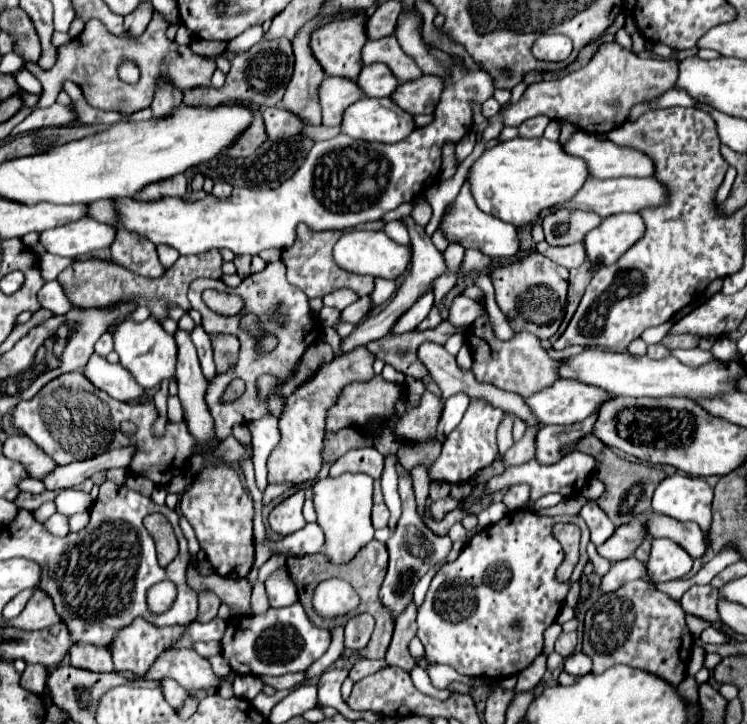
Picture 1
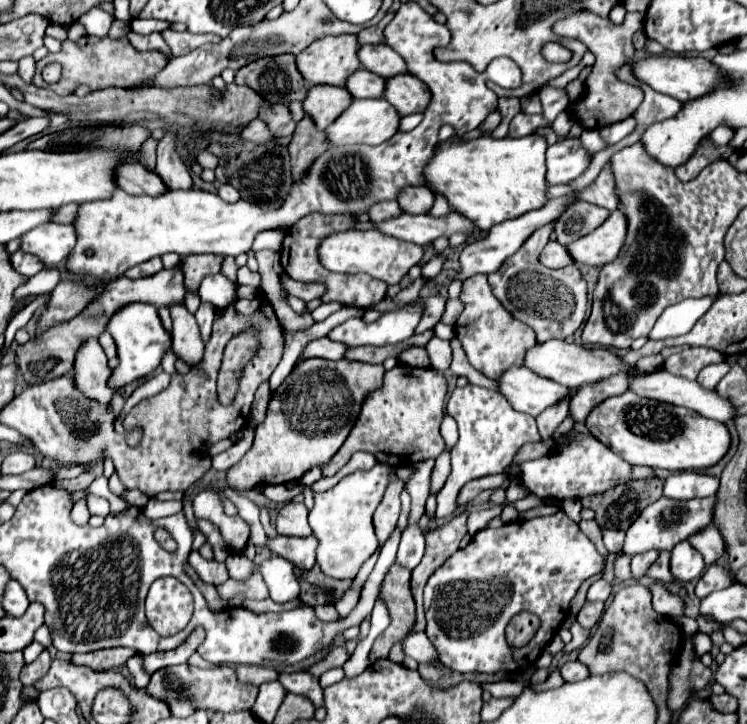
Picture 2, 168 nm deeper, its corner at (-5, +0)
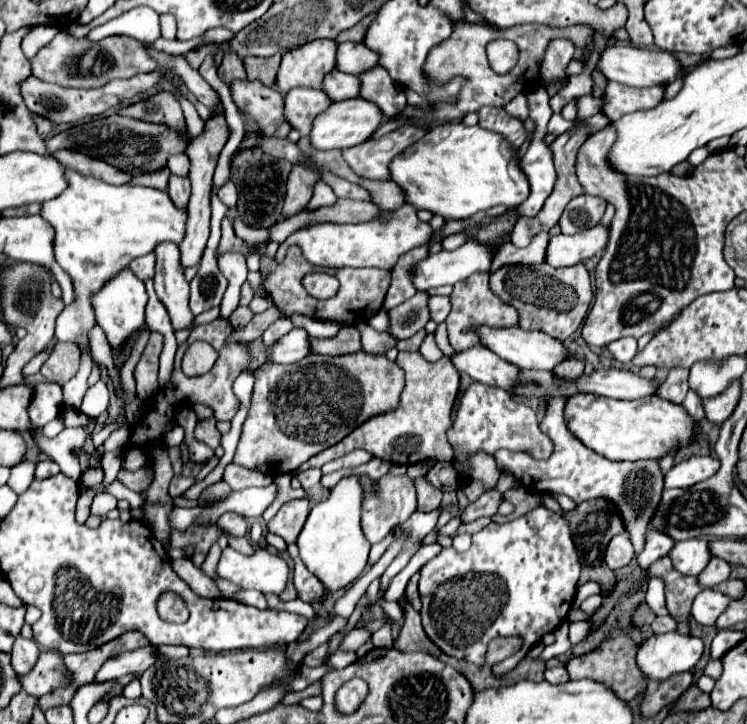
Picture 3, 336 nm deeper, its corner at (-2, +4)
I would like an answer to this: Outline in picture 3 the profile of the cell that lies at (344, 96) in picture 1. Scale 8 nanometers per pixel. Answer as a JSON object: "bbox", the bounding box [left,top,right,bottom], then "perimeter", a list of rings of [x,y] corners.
{"bbox":[284,88,332,136],"perimeter":[[[294,88],[284,98],[284,116],[292,128],[298,128],[302,136],[308,136],[312,130],[314,118],[324,112],[332,100],[324,90],[316,88]]]}

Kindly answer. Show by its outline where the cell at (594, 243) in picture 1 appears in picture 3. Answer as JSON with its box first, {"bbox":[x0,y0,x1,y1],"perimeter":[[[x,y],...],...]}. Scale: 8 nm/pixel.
{"bbox":[546,224,608,268],"perimeter":[[[596,224],[594,228],[582,230],[574,236],[552,236],[550,250],[546,252],[546,262],[554,268],[574,266],[592,256],[602,256],[608,244],[608,228],[604,224]]]}

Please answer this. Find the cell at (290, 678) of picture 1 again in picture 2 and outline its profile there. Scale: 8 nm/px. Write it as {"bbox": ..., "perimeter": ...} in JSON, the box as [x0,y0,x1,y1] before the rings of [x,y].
{"bbox":[309,646,349,676],"perimeter":[[[335,646],[335,648],[329,650],[329,654],[327,654],[323,660],[319,660],[317,664],[313,664],[313,666],[309,668],[309,672],[311,672],[313,676],[321,676],[321,674],[323,674],[325,670],[329,670],[329,668],[343,666],[343,664],[347,662],[347,658],[349,658],[349,652],[347,652],[343,646]]]}

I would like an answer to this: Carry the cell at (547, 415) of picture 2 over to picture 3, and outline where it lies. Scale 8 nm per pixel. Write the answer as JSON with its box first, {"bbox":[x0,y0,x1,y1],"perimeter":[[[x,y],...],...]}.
{"bbox":[554,360,584,382],"perimeter":[[[566,360],[566,364],[560,364],[558,368],[554,368],[554,376],[566,382],[574,382],[578,380],[578,376],[582,376],[584,372],[584,362],[582,360]]]}

